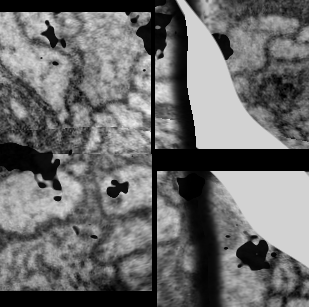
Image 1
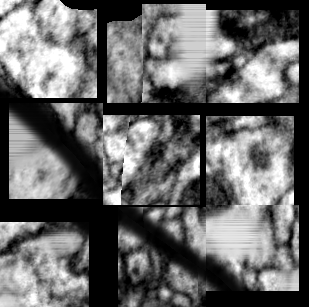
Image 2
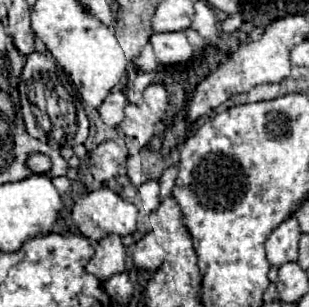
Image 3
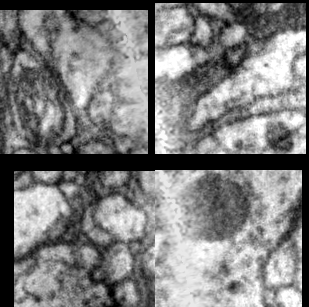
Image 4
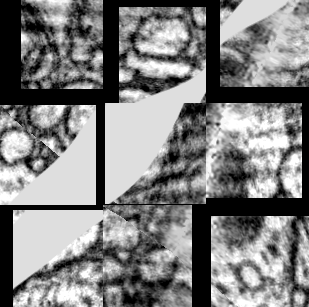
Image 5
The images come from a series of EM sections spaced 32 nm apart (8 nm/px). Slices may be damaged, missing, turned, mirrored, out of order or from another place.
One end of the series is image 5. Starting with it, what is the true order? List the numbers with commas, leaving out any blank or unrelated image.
5, 1, 2, 4, 3

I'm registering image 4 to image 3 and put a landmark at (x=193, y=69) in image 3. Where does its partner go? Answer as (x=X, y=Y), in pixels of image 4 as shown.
(x=193, y=82)

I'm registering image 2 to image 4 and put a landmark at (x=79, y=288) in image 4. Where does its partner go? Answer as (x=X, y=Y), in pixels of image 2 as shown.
(x=58, y=281)

